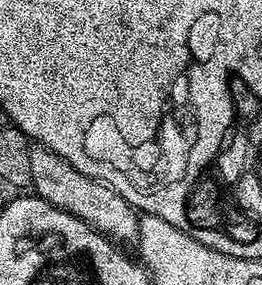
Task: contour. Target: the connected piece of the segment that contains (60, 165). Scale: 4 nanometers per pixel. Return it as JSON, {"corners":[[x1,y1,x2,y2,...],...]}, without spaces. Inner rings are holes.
{"corners":[[33,144,30,151,31,188,35,196,50,202,54,207,82,219,90,228,113,243,120,241,135,242,140,235,140,217,122,195,118,195,103,181,95,181,92,177,82,175,62,155,54,155,45,145]]}

